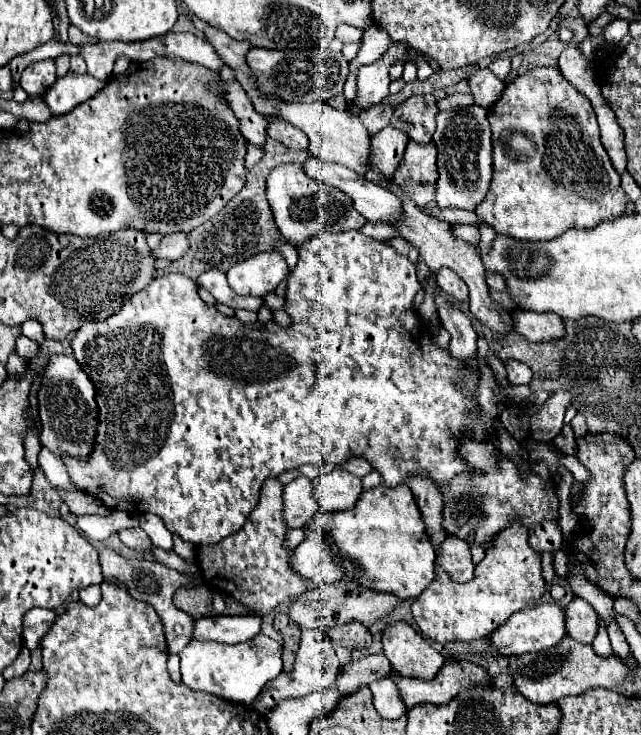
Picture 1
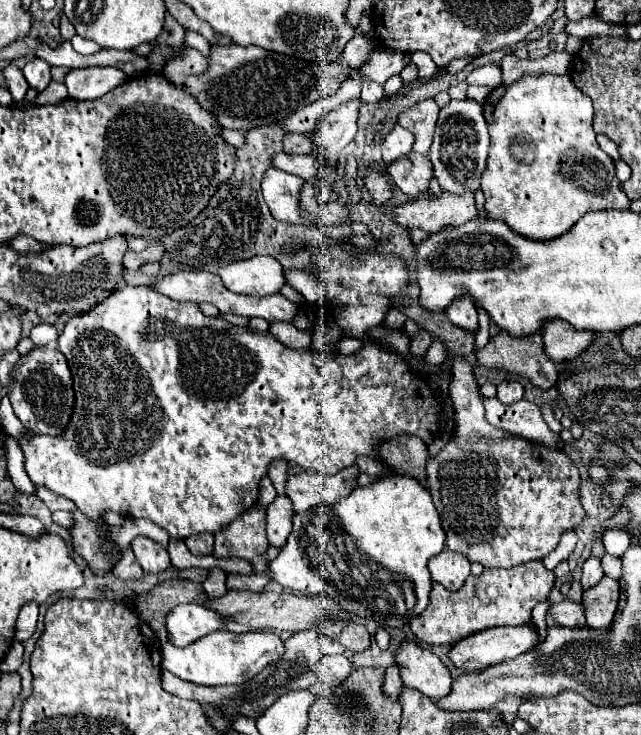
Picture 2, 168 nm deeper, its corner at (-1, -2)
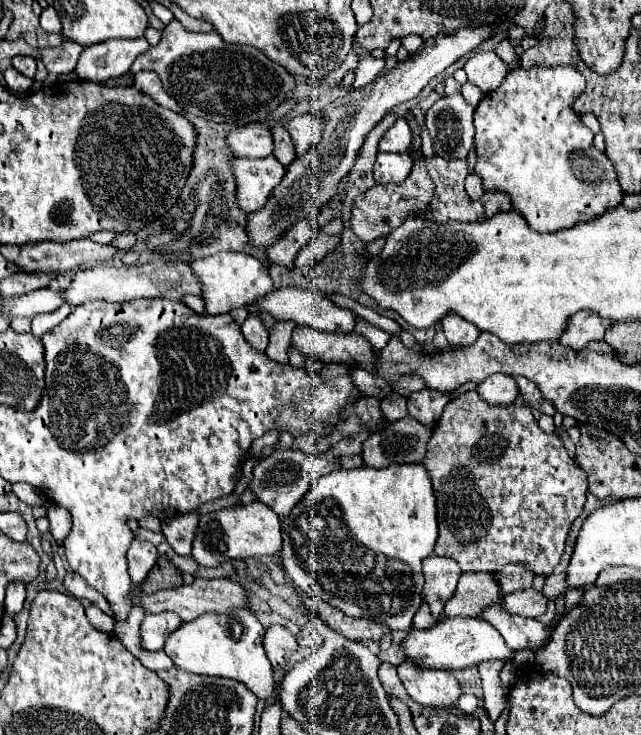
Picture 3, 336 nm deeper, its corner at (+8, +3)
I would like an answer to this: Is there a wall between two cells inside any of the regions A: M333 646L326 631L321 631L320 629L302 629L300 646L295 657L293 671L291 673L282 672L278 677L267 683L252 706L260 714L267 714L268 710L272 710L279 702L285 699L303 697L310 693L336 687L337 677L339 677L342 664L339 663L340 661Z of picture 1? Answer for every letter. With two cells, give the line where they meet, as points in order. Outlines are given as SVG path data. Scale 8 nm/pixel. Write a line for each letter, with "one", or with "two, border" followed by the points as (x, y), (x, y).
A: one

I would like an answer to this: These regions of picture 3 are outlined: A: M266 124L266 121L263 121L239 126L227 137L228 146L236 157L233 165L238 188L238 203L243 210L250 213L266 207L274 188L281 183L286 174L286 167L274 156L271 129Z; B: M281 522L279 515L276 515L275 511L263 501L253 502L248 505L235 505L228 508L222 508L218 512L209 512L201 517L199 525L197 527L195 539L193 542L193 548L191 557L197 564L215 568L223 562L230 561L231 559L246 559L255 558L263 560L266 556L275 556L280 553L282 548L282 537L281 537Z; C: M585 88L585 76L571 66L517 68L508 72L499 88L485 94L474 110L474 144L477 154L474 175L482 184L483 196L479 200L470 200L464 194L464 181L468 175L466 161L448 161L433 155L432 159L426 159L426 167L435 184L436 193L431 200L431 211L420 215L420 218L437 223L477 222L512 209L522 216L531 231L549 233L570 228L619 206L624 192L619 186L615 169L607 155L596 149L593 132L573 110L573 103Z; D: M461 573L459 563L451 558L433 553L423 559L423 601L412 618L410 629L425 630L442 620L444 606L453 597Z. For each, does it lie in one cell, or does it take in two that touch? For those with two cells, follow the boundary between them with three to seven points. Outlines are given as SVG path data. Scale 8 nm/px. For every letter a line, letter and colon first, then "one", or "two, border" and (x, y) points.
A: two, border (273, 156), (254, 157), (236, 157)
B: one
C: two, border (484, 191), (504, 191), (509, 196), (512, 208)
D: two, border (423, 601), (429, 606), (430, 611), (434, 615), (442, 615)

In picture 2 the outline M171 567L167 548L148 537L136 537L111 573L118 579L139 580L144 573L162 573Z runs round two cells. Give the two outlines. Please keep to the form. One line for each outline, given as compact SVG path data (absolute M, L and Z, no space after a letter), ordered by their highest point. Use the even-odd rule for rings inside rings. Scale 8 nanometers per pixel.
M136 537L131 547L137 563L144 573L162 573L171 567L167 548L148 537Z
M129 543L124 551L123 557L115 564L111 573L113 573L113 576L118 579L139 580L142 578L144 572L137 562L131 544Z

